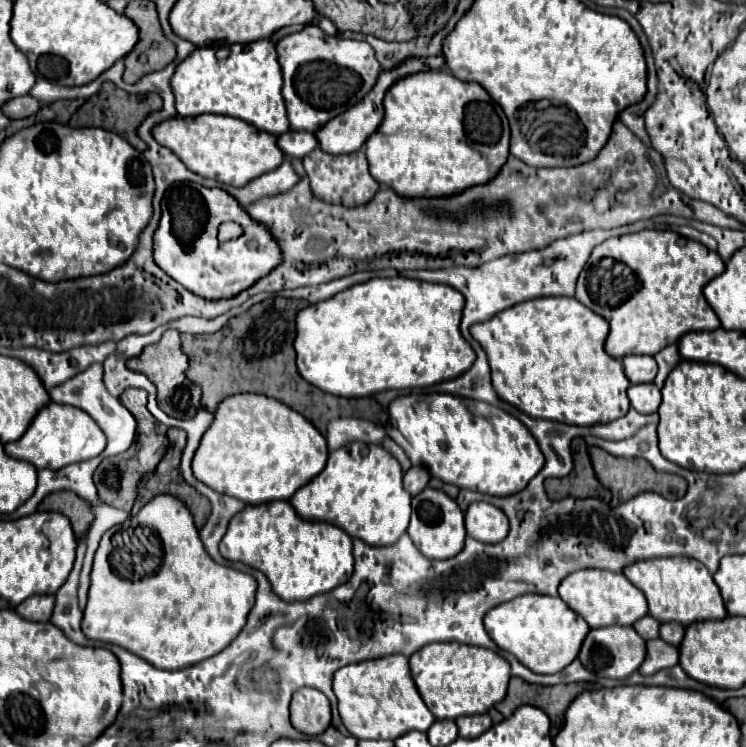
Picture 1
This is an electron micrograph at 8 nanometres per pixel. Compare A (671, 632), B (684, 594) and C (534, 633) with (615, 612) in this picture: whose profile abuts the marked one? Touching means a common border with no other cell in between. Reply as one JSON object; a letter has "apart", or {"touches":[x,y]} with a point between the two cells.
{"A":"apart","B":{"touches":[637,588]},"C":{"touches":[574,611]}}

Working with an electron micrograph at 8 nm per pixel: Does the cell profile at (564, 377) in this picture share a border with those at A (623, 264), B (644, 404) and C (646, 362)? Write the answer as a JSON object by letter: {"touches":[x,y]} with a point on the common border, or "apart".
{"A":{"touches":[608,325]},"B":{"touches":[628,396]},"C":{"touches":[624,372]}}

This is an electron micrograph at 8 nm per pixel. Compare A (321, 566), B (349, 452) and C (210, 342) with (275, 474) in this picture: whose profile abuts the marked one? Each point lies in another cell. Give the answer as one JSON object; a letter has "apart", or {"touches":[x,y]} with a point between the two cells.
{"A":{"touches":[267,501]},"B":{"touches":[312,478]},"C":{"touches":[274,399]}}

